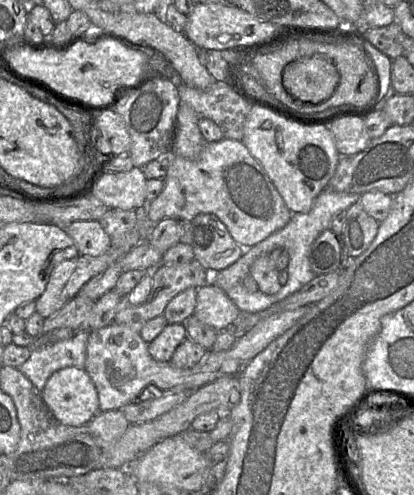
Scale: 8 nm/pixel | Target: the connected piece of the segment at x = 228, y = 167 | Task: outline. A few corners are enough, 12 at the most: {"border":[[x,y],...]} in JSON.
{"border":[[241,141],[172,154],[153,224],[217,216],[245,249],[292,216]]}

